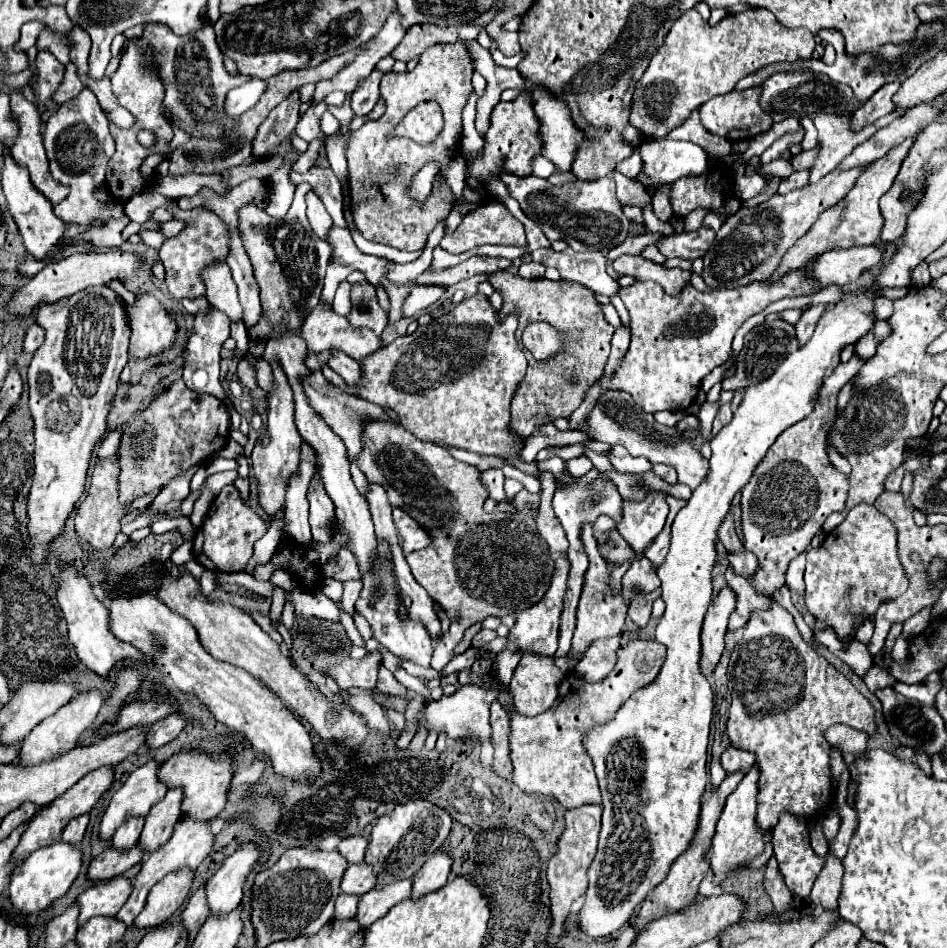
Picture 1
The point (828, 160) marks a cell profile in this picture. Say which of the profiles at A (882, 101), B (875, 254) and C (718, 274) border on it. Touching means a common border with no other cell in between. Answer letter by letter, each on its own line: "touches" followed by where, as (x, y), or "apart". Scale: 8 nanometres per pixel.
A: touches (868, 124)
B: apart
C: touches (822, 176)

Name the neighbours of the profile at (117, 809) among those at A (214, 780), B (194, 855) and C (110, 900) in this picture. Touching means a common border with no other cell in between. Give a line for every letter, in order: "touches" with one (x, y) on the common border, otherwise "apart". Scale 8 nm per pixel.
A: touches (159, 781)
B: apart
C: apart

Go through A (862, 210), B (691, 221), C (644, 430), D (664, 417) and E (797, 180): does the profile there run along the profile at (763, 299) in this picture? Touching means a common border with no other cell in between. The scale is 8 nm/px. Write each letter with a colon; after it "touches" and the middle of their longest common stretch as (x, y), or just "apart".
A: touches (793, 269)
B: apart
C: touches (619, 390)
D: touches (669, 410)
E: apart

